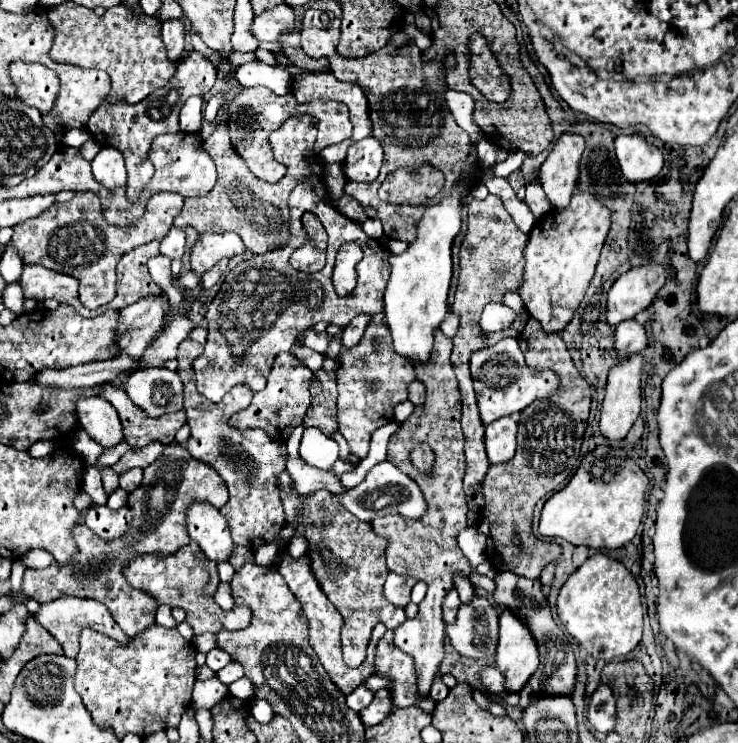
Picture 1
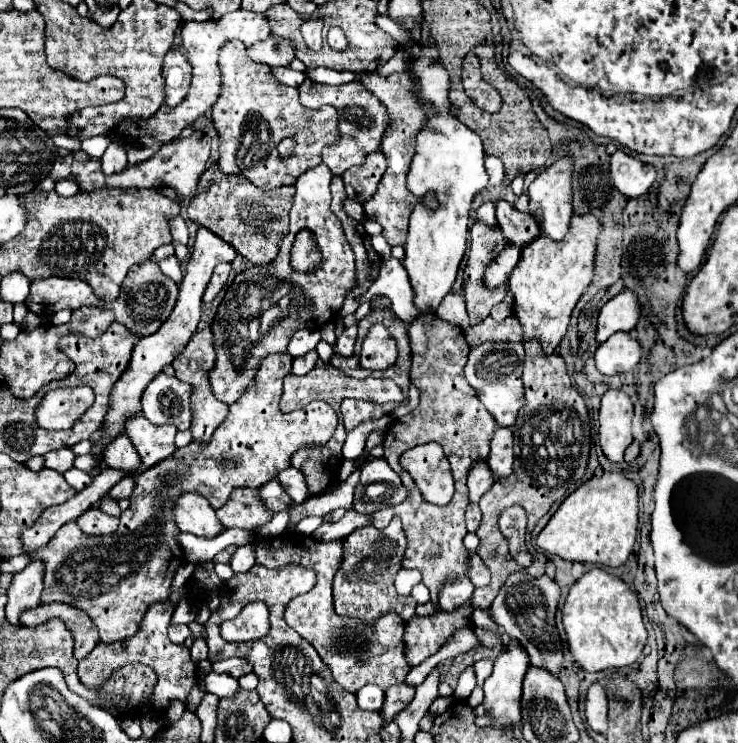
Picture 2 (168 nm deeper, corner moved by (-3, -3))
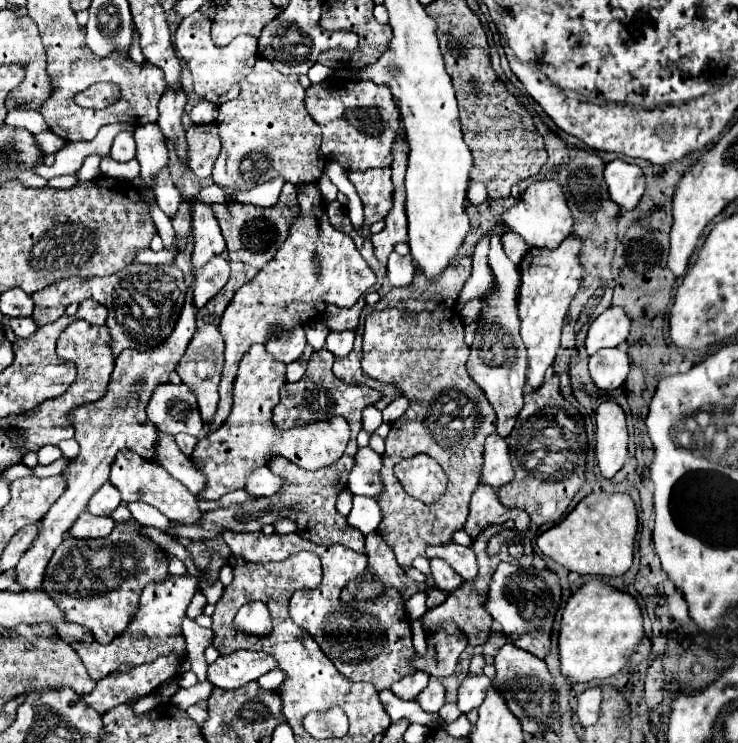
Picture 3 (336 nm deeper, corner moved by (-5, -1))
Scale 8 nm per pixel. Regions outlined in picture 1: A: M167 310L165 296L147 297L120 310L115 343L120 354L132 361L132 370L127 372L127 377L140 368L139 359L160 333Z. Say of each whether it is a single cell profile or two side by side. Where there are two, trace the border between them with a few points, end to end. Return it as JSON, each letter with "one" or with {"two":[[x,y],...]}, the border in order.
{"A":"one"}

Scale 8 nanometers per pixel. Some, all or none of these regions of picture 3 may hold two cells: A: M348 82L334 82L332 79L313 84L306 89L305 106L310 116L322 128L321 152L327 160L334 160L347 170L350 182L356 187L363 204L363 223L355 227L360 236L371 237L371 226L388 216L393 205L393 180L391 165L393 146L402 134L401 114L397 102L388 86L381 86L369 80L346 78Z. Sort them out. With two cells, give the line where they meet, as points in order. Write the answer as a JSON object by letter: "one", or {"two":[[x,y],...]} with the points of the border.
{"A":{"two":[[390,167],[369,167],[362,171],[353,170],[348,173]]}}

